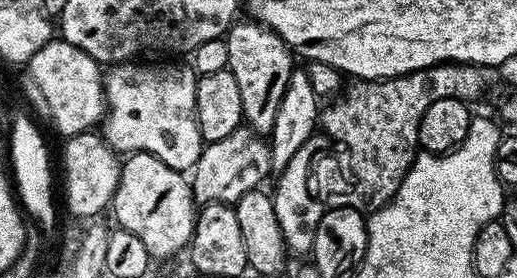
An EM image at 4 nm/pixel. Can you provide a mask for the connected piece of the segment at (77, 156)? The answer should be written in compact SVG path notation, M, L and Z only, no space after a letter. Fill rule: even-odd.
M94 130L81 132L68 138L63 144L63 183L67 186L67 207L72 211L71 215L76 220L87 221L92 217L102 216L102 211L112 206L115 190L119 184L119 169L121 166L120 156L105 140L102 134Z

